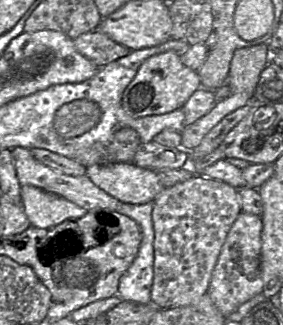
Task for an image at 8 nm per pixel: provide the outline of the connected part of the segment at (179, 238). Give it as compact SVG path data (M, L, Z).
M200 175L164 188L159 193L152 210L155 239L151 287L151 301L158 308L189 306L208 293L227 233L241 211L235 187Z

